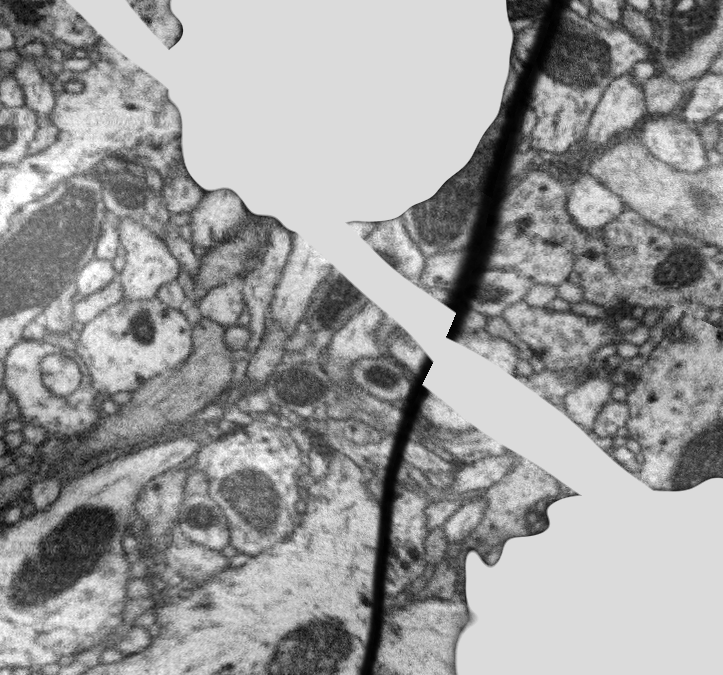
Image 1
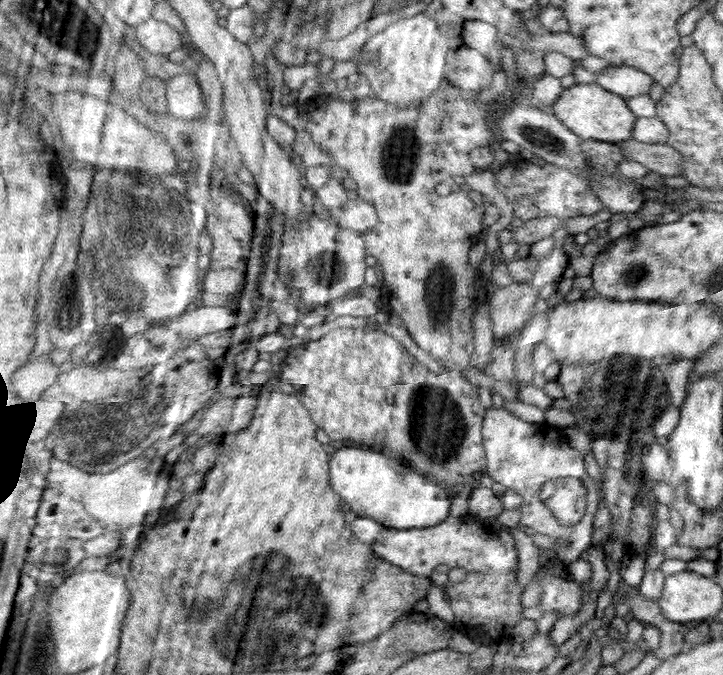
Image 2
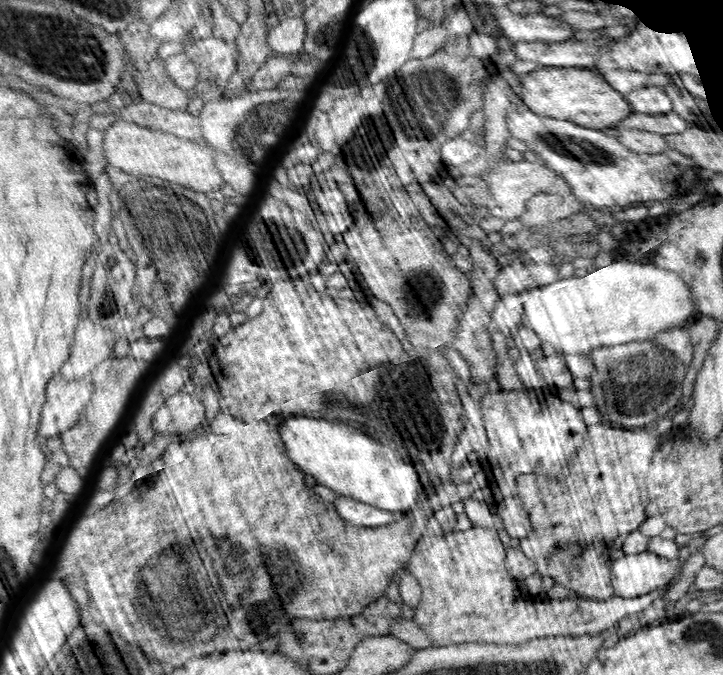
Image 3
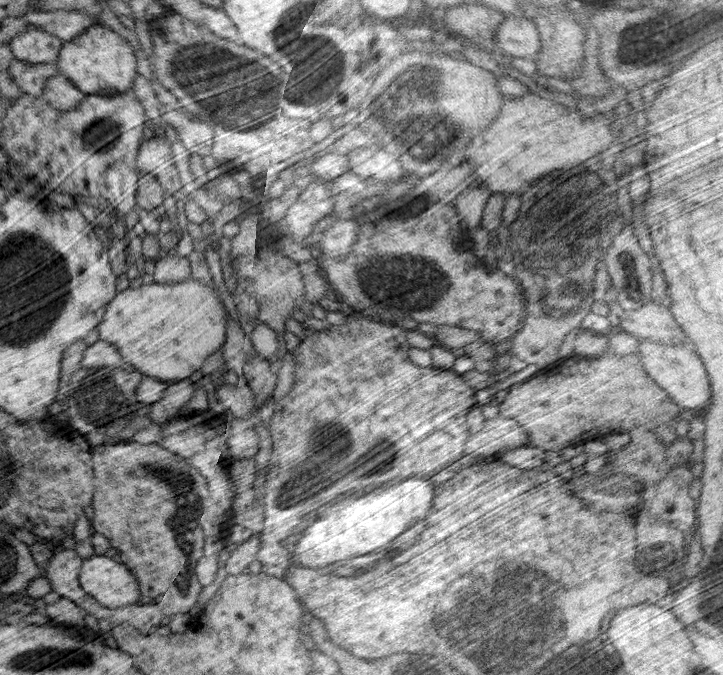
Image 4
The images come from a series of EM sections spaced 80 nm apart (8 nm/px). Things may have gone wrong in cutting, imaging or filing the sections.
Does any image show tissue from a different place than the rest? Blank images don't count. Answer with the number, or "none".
1

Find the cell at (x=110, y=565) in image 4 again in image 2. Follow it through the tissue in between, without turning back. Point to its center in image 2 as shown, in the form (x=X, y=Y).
(x=688, y=597)

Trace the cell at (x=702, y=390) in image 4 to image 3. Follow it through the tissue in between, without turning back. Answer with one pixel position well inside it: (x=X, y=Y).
(x=65, y=403)

